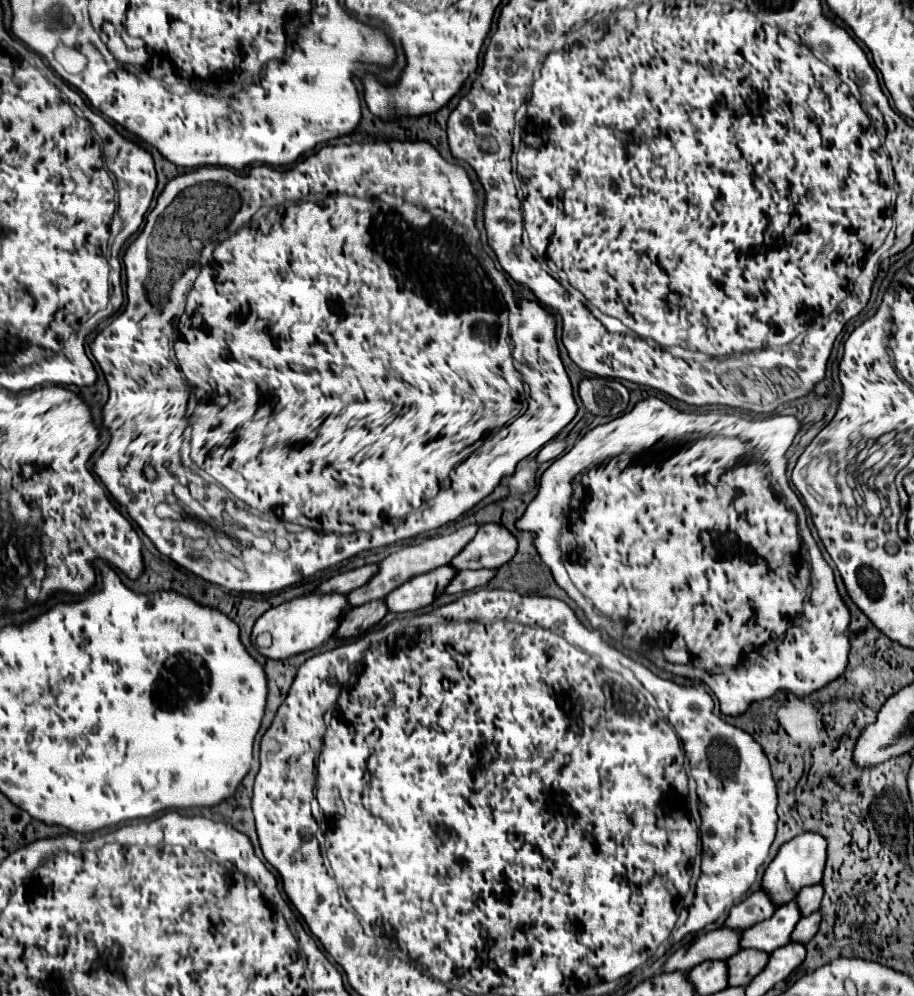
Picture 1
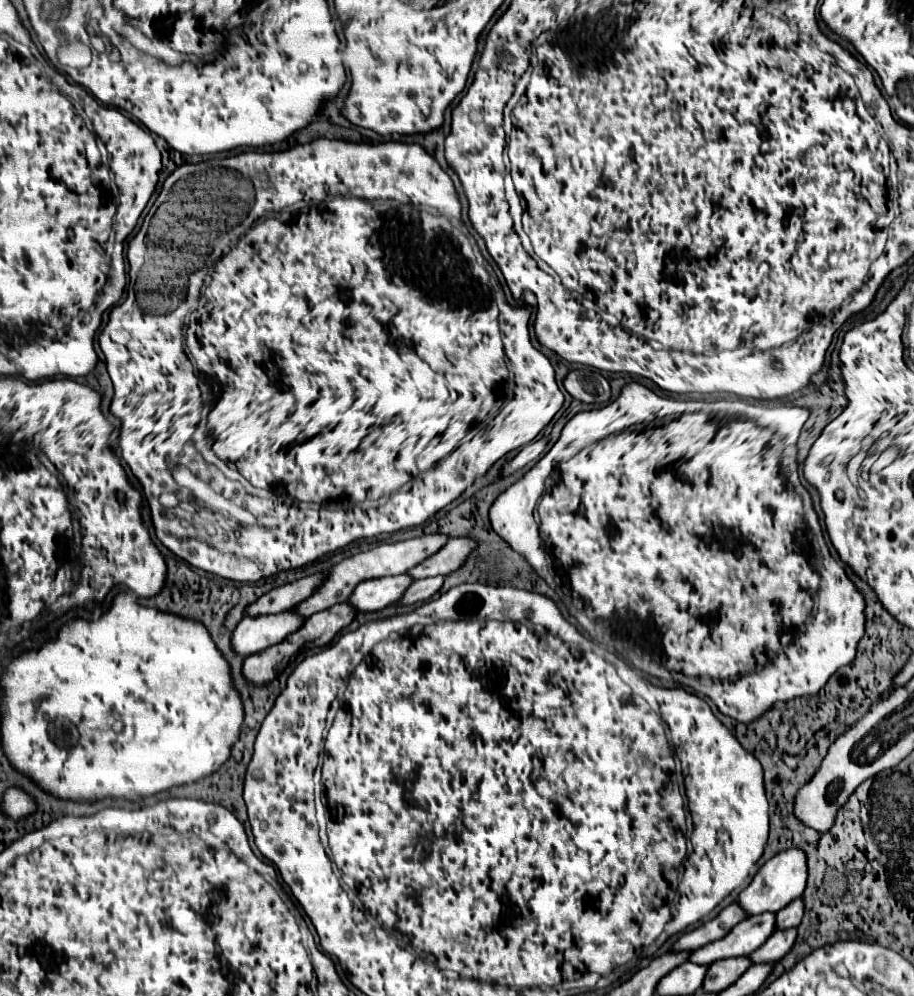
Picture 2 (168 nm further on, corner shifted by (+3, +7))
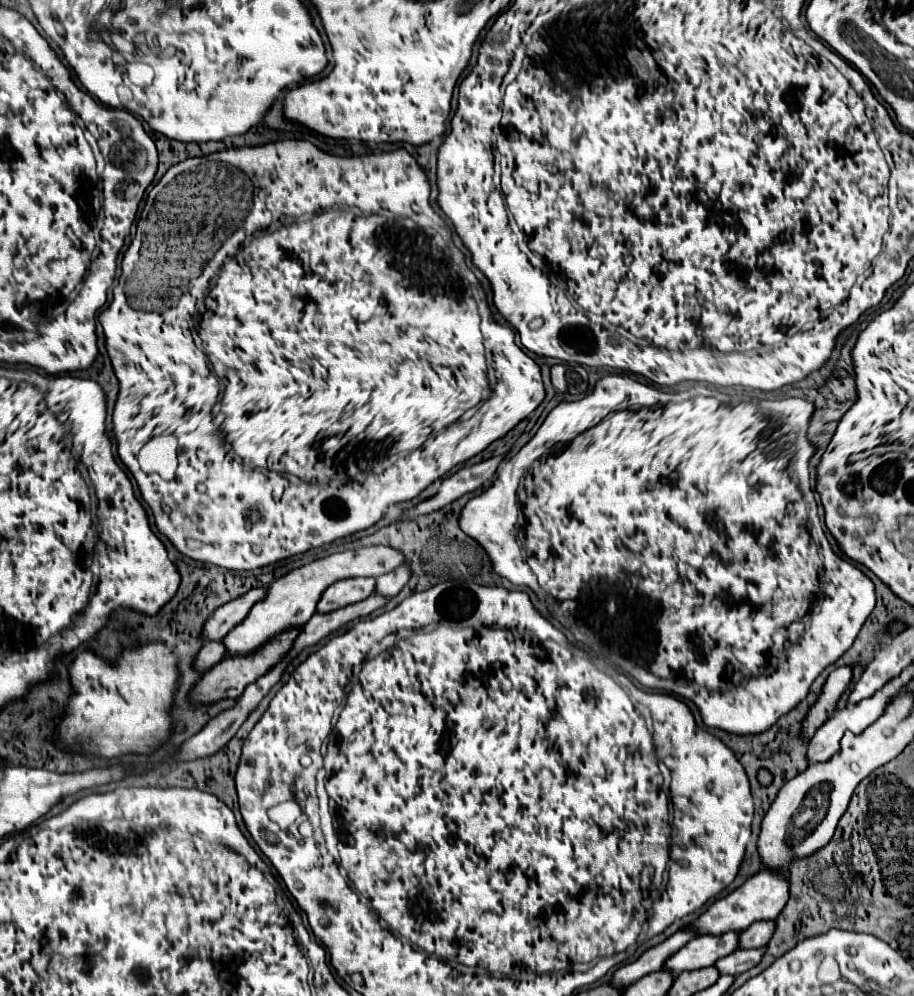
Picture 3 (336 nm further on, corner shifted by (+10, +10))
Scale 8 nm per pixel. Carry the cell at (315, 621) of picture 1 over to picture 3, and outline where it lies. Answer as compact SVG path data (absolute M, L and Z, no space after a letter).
M204 642L204 646L198 650L198 654L194 658L194 668L198 672L206 672L216 662L220 662L224 658L224 648L222 646L224 646L222 642Z

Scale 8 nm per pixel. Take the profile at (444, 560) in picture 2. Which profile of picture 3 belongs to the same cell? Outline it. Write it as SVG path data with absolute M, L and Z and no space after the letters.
M398 566L396 570L376 578L374 594L384 596L384 598L392 598L402 590L402 586L408 582L408 578L410 578L410 568L408 566Z

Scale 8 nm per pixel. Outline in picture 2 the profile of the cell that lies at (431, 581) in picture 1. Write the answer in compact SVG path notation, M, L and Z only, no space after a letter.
M407 573L363 581L355 587L355 595L349 597L349 603L355 605L357 611L379 611L399 603L411 583L413 577Z

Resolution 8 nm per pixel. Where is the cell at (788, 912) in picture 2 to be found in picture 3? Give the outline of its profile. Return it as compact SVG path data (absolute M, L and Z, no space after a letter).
M754 922L748 930L738 936L738 950L764 948L772 938L772 926L774 922Z

